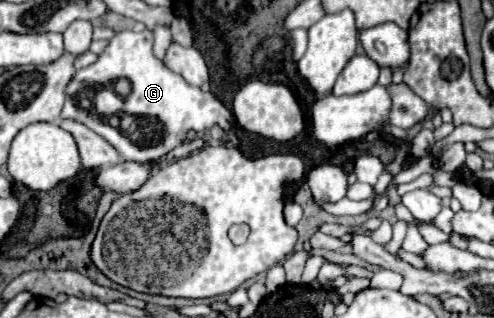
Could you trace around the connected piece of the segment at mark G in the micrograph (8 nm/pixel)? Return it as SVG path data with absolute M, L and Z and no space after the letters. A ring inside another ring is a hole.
M123 30L123 32L117 32L109 40L107 48L99 54L97 62L93 62L87 68L77 70L73 80L65 88L65 106L63 106L61 118L73 118L73 120L83 122L87 128L91 128L93 132L103 136L111 146L115 146L117 152L121 152L121 156L125 160L133 160L133 162L157 162L163 154L167 154L169 150L179 146L185 140L185 134L189 130L205 132L211 126L221 124L223 130L227 132L229 128L233 128L233 122L235 122L233 114L211 92L207 92L207 104L205 104L205 92L201 88L195 88L195 86L187 84L183 80L183 76L171 72L163 64L163 60L159 60L153 54L153 32L151 30L143 30L143 32ZM117 78L127 78L131 82L131 92L127 94L127 100L117 96L109 86ZM93 84L103 86L103 88L95 94L93 108L83 110L83 108L77 106L75 94L81 88L93 86ZM119 112L127 112L127 114L133 114L133 116L155 118L161 124L163 138L161 140L151 140L151 142L145 142L145 144L133 142L119 128L115 128L115 126L111 126L107 122L109 116L115 116Z

